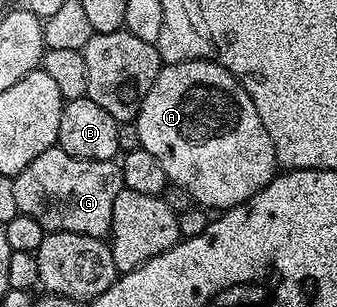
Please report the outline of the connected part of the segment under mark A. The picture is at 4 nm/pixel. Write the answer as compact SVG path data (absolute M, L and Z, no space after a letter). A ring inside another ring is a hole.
M210 59L163 65L136 120L141 147L160 165L175 187L188 189L195 204L225 209L248 203L274 180L278 158L252 105L252 97L228 69Z

